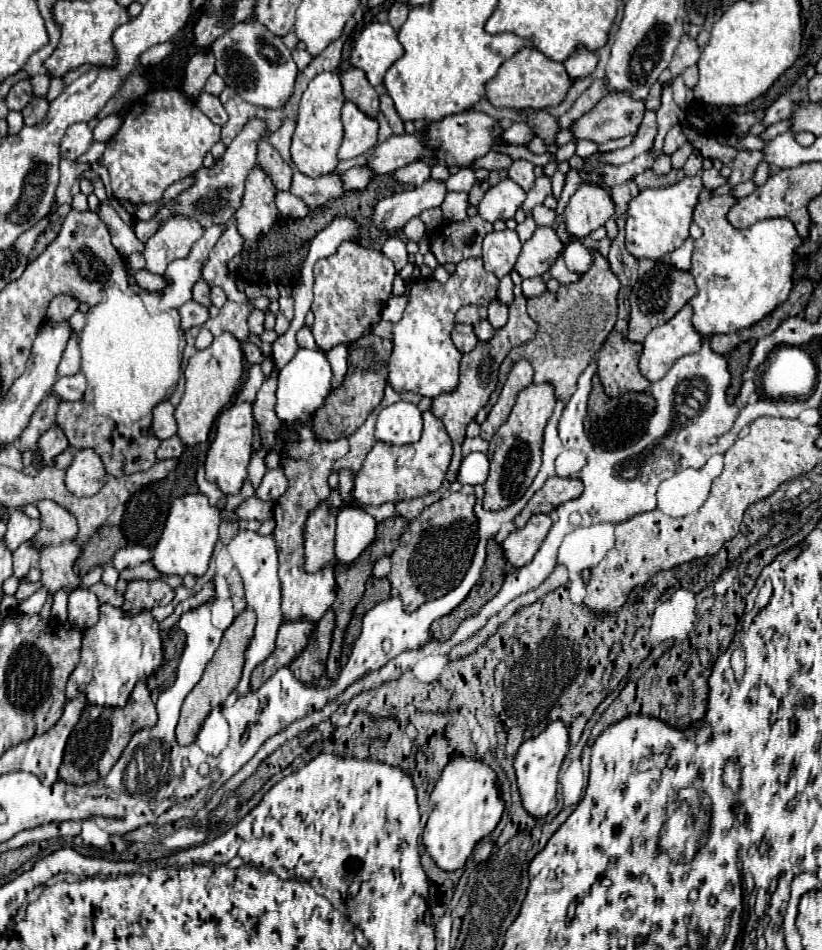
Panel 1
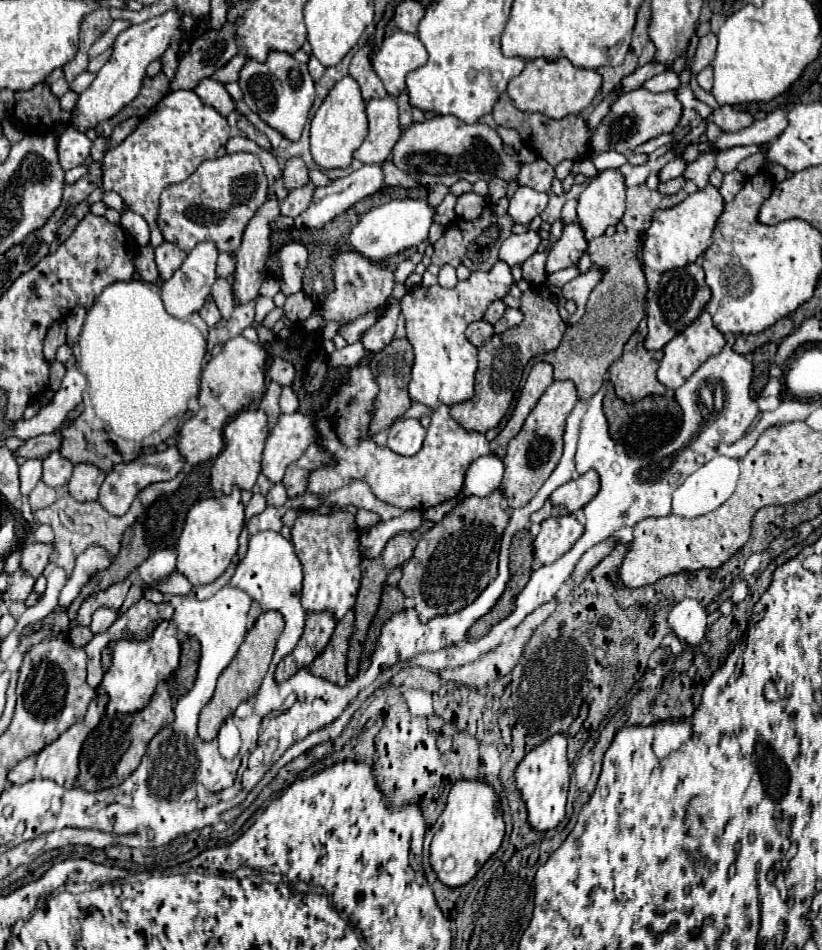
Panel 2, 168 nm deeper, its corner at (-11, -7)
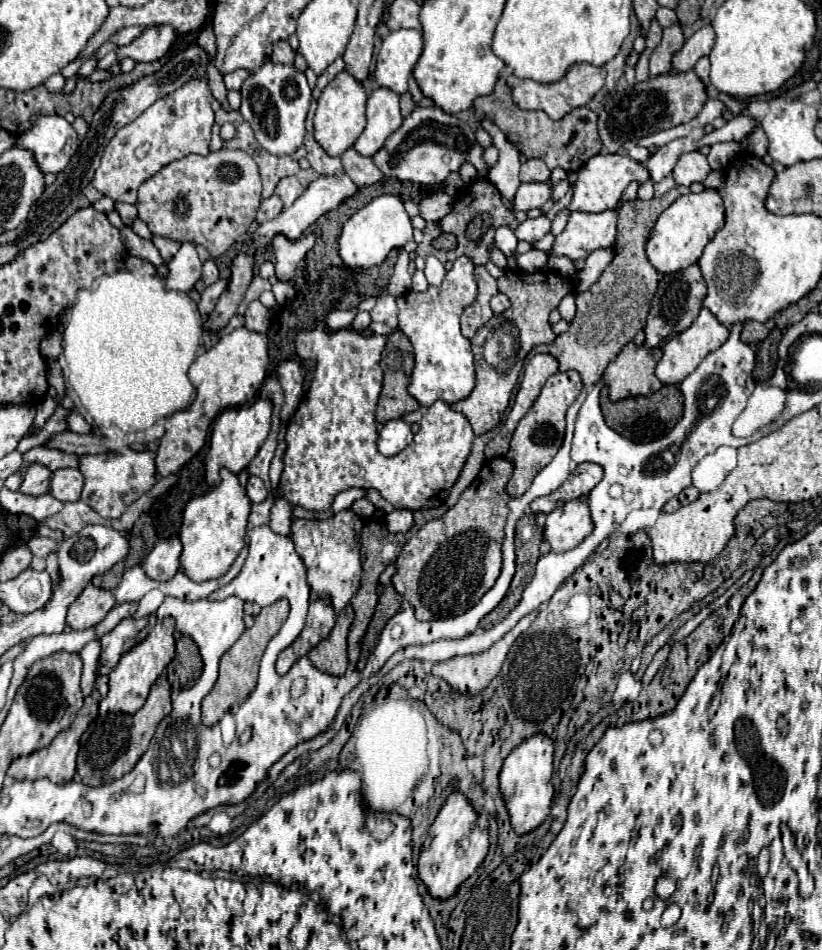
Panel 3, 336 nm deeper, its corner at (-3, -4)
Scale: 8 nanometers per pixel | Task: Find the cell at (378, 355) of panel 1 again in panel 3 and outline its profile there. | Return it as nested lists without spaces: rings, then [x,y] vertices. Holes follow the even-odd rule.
[[[400,330],[388,334],[380,366],[384,370],[384,382],[378,400],[376,420],[380,424],[386,424],[388,420],[402,418],[404,414],[418,408],[418,402],[406,392],[406,386],[410,382],[410,372],[414,366],[414,352],[410,340]],[[404,362],[408,362],[408,376],[404,370]]]

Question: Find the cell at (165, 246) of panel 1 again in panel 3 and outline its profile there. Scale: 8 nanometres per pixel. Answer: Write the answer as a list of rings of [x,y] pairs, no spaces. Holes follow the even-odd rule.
[[[124,226],[120,232],[122,232],[124,246],[126,246],[126,250],[128,250],[130,256],[136,256],[136,258],[148,260],[148,262],[152,262],[156,268],[164,264],[164,260],[162,260],[158,248],[156,248],[150,240],[144,240],[144,238],[136,236],[128,226]]]

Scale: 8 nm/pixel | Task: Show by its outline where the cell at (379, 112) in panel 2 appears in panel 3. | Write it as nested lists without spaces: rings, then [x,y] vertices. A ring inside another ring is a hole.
[[[376,88],[366,102],[368,124],[354,142],[354,150],[362,156],[374,156],[386,142],[386,138],[400,128],[402,114],[398,106],[398,94],[388,88]]]

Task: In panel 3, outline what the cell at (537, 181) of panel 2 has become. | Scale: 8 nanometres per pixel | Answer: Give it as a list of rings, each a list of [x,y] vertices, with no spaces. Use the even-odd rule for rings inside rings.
[[[538,158],[526,160],[520,168],[520,180],[522,182],[546,182],[548,178],[550,178],[550,170]]]

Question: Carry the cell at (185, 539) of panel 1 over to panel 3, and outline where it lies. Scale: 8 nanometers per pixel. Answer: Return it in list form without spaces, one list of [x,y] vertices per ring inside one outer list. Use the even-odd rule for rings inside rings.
[[[222,470],[222,482],[218,488],[206,496],[194,498],[186,504],[180,528],[180,568],[194,582],[204,582],[208,578],[218,578],[228,572],[228,566],[234,562],[238,552],[244,548],[246,520],[250,514],[250,500],[246,490],[240,486],[238,476],[230,470]]]

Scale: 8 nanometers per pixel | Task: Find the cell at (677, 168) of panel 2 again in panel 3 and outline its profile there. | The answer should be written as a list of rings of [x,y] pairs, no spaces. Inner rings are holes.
[[[596,154],[578,170],[578,182],[574,184],[574,196],[572,196],[572,202],[570,202],[570,210],[590,212],[590,214],[598,214],[598,212],[604,212],[604,210],[614,210],[618,206],[618,200],[620,200],[624,188],[632,180],[642,184],[648,178],[650,178],[650,172],[646,168],[642,168],[638,162],[630,160],[628,156]]]

